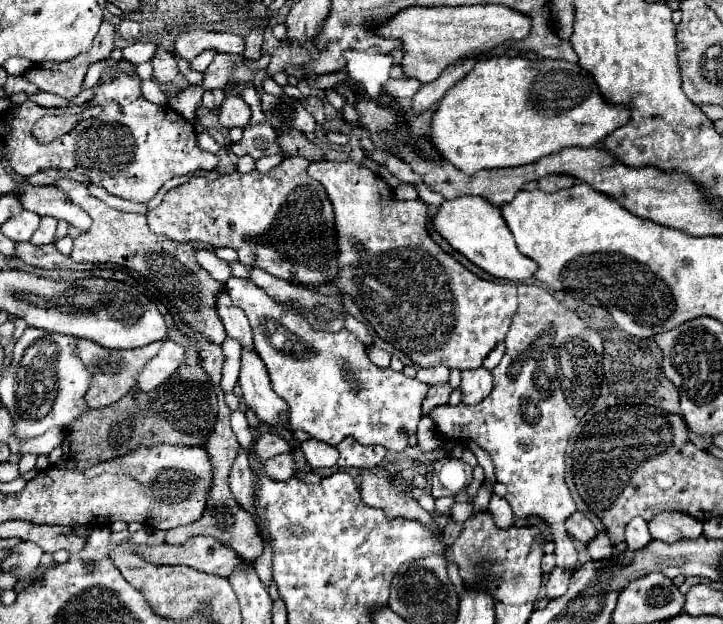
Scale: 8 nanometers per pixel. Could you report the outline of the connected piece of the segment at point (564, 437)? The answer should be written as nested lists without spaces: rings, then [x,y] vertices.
[[[521,284],[517,288],[517,298],[519,306],[505,336],[505,356],[499,366],[493,368],[493,392],[475,406],[443,404],[437,406],[429,416],[445,440],[473,440],[491,456],[497,482],[507,486],[505,500],[513,508],[515,516],[543,518],[543,522],[551,530],[557,566],[575,568],[577,552],[571,536],[565,530],[565,520],[575,512],[575,502],[565,484],[565,448],[573,428],[599,396],[599,386],[603,380],[603,340],[599,332],[589,328],[575,312],[555,300],[547,288]]]

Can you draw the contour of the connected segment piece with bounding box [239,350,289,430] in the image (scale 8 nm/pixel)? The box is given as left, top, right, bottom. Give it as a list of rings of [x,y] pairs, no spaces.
[[[243,350],[239,386],[243,390],[243,402],[245,402],[247,410],[255,412],[255,416],[271,428],[289,430],[285,420],[281,420],[281,416],[285,416],[285,412],[289,412],[289,408],[287,408],[285,400],[281,400],[273,392],[265,364],[261,362],[261,358],[255,352]]]

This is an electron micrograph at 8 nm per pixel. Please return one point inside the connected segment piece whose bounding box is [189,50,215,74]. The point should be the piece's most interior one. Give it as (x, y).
(202, 61)

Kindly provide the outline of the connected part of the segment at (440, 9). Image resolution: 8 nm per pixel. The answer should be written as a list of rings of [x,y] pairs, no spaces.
[[[413,6],[401,10],[385,24],[369,28],[369,32],[391,40],[401,40],[401,66],[405,78],[415,78],[423,84],[429,84],[451,64],[487,54],[505,42],[525,40],[531,32],[531,20],[529,16],[507,6]]]

